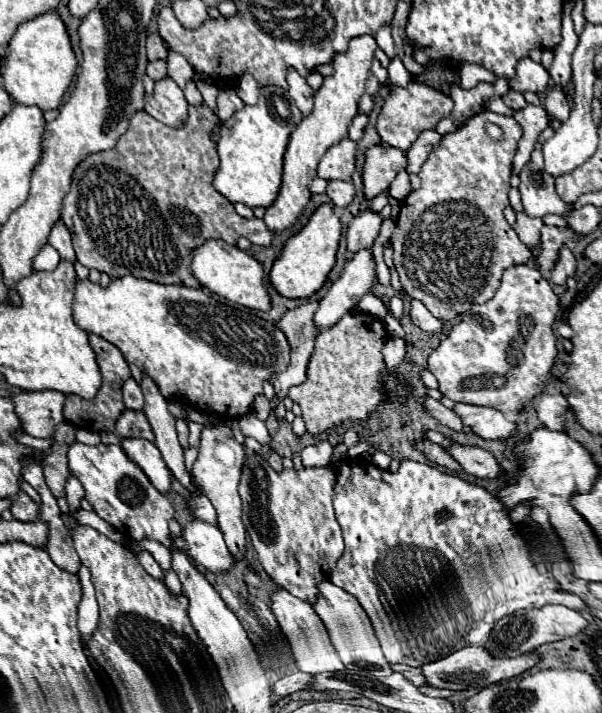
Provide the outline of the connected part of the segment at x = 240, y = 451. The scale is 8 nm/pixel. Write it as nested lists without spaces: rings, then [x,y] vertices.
[[[215,423],[211,427],[203,427],[199,457],[193,463],[191,473],[195,477],[195,483],[203,489],[203,493],[209,497],[209,501],[217,509],[219,529],[223,531],[225,543],[235,559],[243,559],[243,553],[245,553],[245,527],[241,523],[241,499],[237,493],[243,461],[245,461],[245,447],[235,441],[233,431],[227,425]]]

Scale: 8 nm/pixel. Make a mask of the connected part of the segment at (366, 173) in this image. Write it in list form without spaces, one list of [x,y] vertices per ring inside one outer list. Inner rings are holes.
[[[375,145],[367,149],[365,167],[363,167],[363,185],[365,197],[373,199],[389,189],[395,175],[407,167],[405,151],[387,145]]]

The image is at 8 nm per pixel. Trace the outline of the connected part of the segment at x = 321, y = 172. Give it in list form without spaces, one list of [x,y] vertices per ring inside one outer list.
[[[343,139],[321,157],[317,175],[327,181],[331,179],[349,181],[355,171],[355,153],[357,153],[357,143],[351,139]]]

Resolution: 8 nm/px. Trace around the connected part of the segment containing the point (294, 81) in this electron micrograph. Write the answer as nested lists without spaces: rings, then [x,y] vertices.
[[[289,69],[287,71],[287,83],[289,83],[289,95],[293,97],[293,101],[301,109],[301,113],[309,115],[313,111],[313,95],[315,95],[315,91],[309,87],[307,79],[301,77],[297,71]]]

